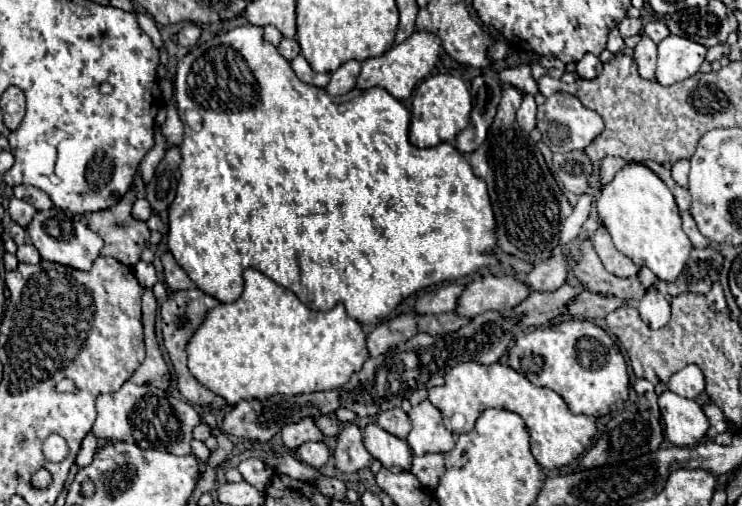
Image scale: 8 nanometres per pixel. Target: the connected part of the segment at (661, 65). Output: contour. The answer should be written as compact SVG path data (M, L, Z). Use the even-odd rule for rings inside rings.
M667 36L657 48L657 82L663 86L671 86L697 74L707 54L705 46L681 36Z

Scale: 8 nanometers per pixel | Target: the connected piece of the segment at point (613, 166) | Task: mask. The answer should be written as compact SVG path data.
M605 158L601 162L601 184L607 184L615 176L615 172L621 170L625 164L627 162L621 160L621 158Z

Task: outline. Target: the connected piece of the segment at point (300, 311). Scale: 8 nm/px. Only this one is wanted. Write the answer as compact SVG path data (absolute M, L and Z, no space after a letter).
M255 268L243 272L243 294L229 304L219 304L209 310L205 324L195 332L189 342L189 370L199 384L223 396L231 406L241 400L265 400L273 394L303 394L315 390L329 390L343 386L353 372L357 372L369 358L367 334L363 326L347 316L345 306L339 302L331 310L311 310L291 290L275 284Z

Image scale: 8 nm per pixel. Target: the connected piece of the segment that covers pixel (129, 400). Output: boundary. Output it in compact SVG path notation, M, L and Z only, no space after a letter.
M125 382L117 392L101 394L97 398L97 420L91 428L91 434L109 442L131 442L133 438L139 448L165 448L171 454L185 456L191 454L193 428L199 424L199 412L185 400L175 398L169 392L159 390L155 386L137 386L133 382Z

